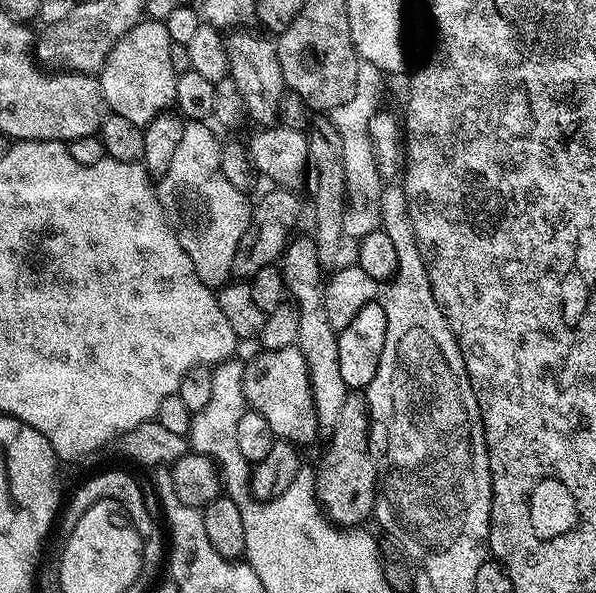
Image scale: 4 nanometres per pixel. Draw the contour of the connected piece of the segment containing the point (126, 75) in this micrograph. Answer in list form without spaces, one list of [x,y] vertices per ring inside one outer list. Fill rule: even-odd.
[[[141,19],[110,51],[110,55],[98,70],[100,94],[111,112],[130,119],[130,123],[141,127],[149,125],[160,112],[167,110],[176,100],[174,63],[170,63],[172,46],[170,31],[162,21]]]

